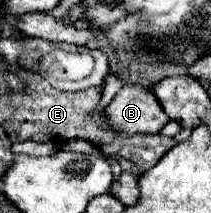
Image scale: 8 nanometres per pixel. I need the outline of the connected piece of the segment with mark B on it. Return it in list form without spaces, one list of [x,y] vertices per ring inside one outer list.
[[[125,84],[103,110],[103,128],[119,134],[157,134],[167,124],[167,114],[151,98],[149,86]]]

